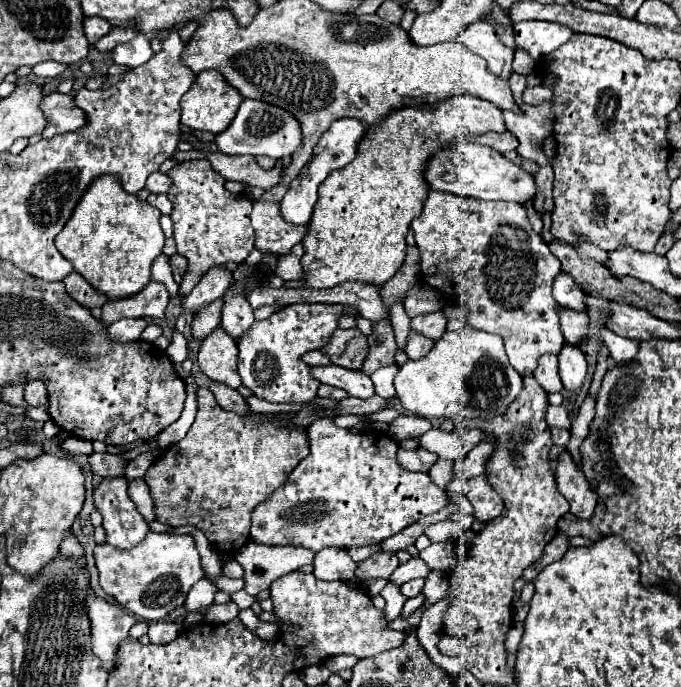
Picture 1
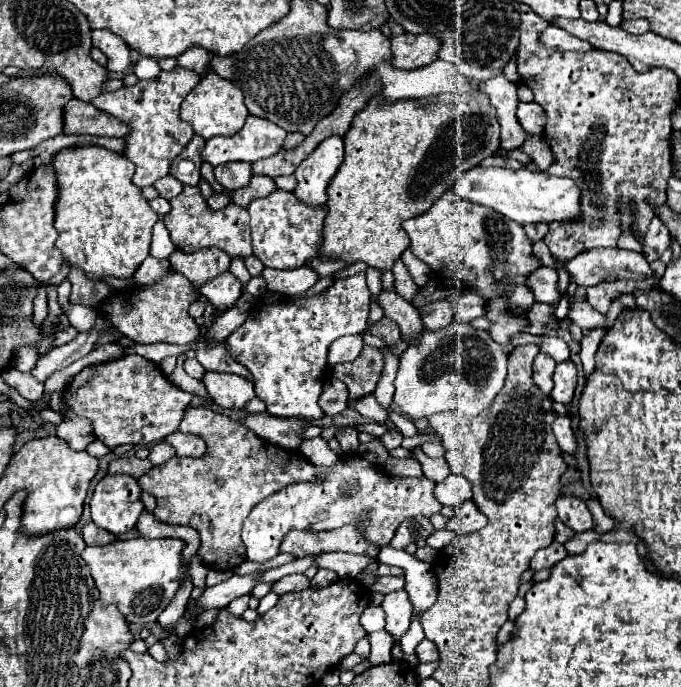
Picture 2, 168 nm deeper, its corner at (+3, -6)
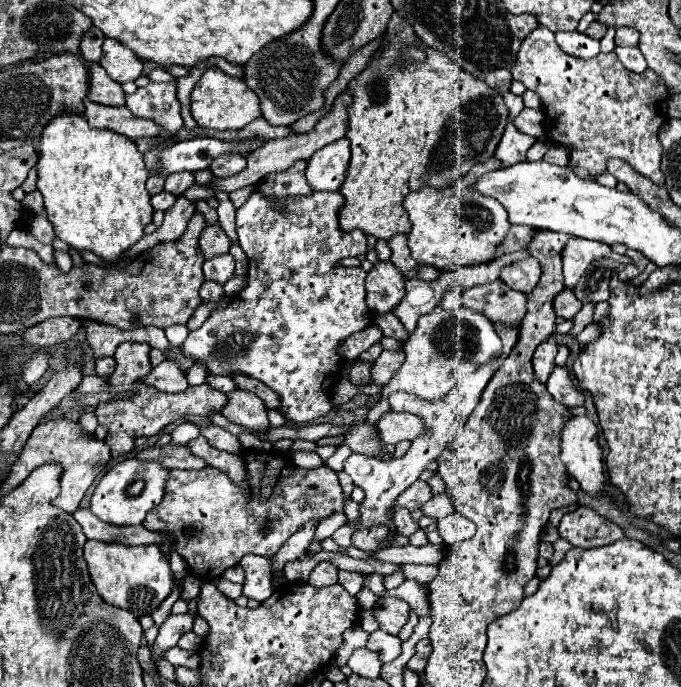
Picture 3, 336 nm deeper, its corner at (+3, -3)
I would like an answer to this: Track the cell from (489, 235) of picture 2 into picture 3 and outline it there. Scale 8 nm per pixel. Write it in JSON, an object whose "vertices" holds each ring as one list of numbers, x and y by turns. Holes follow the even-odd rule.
{"vertices":[[461,182,443,190,423,188,405,198,405,210,409,214,411,232,407,244,417,264,431,264,439,270,485,264,497,258,497,248,503,244,511,224,505,208,493,200,477,194,471,186]]}

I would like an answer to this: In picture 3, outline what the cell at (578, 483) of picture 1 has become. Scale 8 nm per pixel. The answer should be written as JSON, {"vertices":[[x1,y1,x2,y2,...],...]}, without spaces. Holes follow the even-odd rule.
{"vertices":[[579,506,573,512,567,512,559,524,559,536,569,540,577,548,597,548,607,546,621,540,625,534,623,530,605,520,595,510,587,506]]}

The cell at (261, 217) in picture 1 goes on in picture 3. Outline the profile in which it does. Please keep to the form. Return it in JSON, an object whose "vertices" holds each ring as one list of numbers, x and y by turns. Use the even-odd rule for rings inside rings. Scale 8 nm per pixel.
{"vertices":[[253,192,237,210,237,234,239,246,249,258,249,282,225,310,213,312,203,326,191,332,181,344,183,354,205,362,209,374,231,376,239,372,267,384,281,400,281,414,293,424,311,424,333,410,329,390,333,378,338,376,339,380,338,372,342,369,337,344,373,322,373,312,365,304,367,272,363,268,335,266,341,258,367,252,367,238,361,230,349,234,339,230,337,212,343,202,339,192,313,192,309,196,289,196,285,208,279,210,267,196],[311,310,333,310,333,314,327,316]]}

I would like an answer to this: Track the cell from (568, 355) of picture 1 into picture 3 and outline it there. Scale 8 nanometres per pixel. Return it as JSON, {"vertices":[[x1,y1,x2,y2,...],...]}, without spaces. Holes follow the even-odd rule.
{"vertices":[[555,366,555,370,551,372,551,376,547,380,547,390,557,402,561,402,567,408,583,406,583,402,585,402,583,394,575,388,575,384,569,376,569,370,565,366]]}

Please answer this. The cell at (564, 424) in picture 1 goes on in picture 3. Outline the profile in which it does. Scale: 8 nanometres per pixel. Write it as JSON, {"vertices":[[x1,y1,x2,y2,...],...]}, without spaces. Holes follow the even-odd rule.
{"vertices":[[587,416,569,418,561,428,561,460,567,466,569,474,579,480,581,488,595,496,603,492,605,476,603,476,603,462,601,462,601,448,597,444,597,426]]}

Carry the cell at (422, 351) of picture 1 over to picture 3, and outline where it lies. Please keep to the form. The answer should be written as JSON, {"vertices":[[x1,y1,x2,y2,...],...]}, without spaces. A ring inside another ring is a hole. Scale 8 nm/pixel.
{"vertices":[[391,262,375,264,367,274,367,306,373,312,393,312,405,296,405,278]]}

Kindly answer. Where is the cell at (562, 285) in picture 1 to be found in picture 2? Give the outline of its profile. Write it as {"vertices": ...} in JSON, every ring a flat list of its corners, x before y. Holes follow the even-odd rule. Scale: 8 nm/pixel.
{"vertices":[[541,265,533,275,529,275,529,289,533,291,535,301,553,303,559,299,557,291,557,271,553,267]]}

